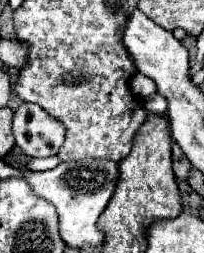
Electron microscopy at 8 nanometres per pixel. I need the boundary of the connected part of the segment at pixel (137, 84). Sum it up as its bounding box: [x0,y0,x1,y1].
[131,73,156,98]

